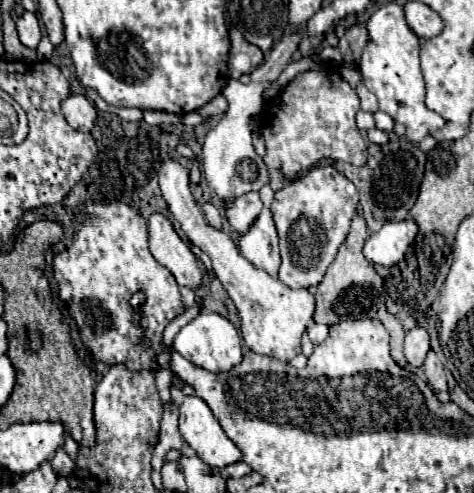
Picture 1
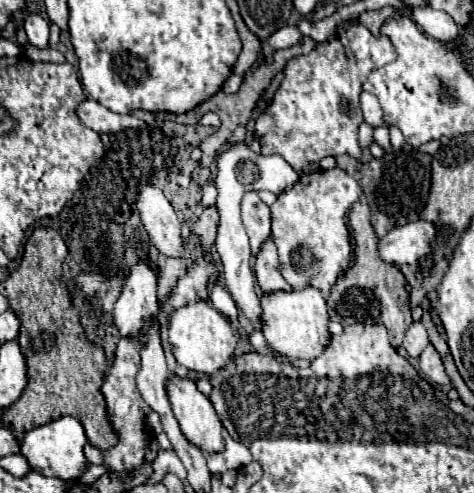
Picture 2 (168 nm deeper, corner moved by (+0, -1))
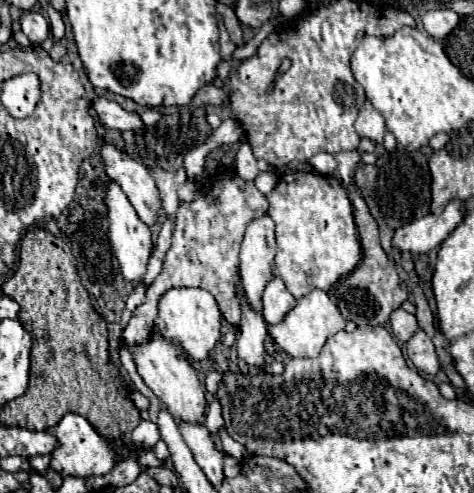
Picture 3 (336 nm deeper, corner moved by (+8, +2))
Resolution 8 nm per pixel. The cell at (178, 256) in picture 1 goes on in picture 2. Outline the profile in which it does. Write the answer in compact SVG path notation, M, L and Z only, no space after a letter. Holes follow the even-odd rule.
M144 186L138 192L136 206L150 242L158 252L168 258L182 258L186 248L180 236L180 222L166 196L154 186Z

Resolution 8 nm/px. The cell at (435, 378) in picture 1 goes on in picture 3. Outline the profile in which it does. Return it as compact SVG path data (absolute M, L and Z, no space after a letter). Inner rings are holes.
M418 329L412 335L412 339L408 339L406 351L408 351L410 361L416 365L416 369L420 369L420 371L424 371L428 375L438 373L440 363L438 363L436 351L434 351L434 343L430 341L430 337L422 329Z

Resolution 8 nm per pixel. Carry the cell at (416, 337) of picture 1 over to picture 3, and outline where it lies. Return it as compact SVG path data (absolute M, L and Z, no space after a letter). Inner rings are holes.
M402 307L400 309L394 309L392 315L390 315L390 325L392 325L392 333L396 335L398 341L408 341L416 329L418 329L418 321L412 313L406 313Z

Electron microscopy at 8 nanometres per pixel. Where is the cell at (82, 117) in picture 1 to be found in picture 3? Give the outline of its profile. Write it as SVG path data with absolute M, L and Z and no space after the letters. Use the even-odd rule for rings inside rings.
M100 97L94 103L94 111L96 111L96 117L100 119L100 123L104 123L108 129L118 129L118 131L144 129L144 121L140 119L140 115L126 111L116 101L108 101L108 99Z

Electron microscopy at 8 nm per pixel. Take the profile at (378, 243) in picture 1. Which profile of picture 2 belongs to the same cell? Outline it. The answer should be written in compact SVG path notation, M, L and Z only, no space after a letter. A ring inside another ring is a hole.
M426 220L396 226L378 240L378 254L388 264L416 264L430 252L430 240L434 238L434 234L434 224Z

